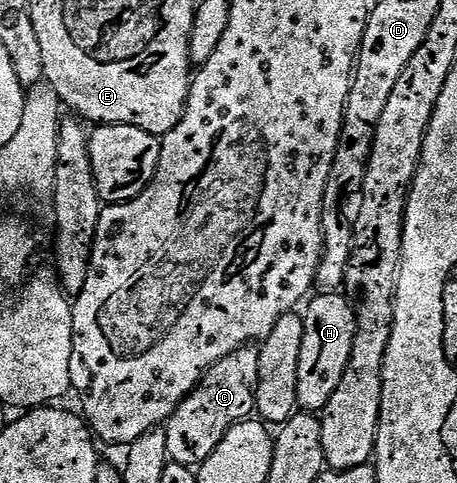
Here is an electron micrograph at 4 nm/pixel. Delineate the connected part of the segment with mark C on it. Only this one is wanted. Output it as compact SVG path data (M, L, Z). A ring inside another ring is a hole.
M251 344L207 370L199 387L176 408L173 416L165 423L168 459L182 466L202 466L238 422L250 419L256 413L255 393L258 384L259 351Z

